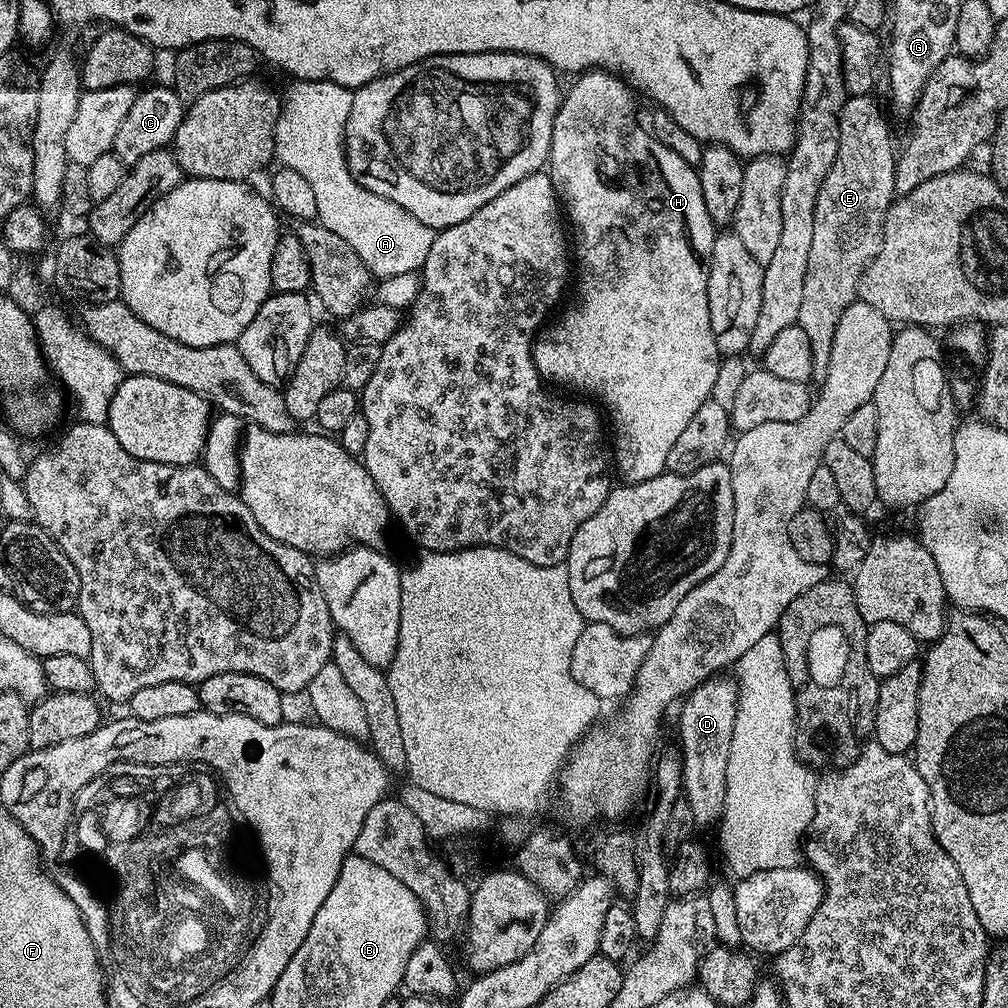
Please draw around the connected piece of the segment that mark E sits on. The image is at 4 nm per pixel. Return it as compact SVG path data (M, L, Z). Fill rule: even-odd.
M872 94L867 96L849 96L848 101L842 106L840 125L838 126L838 134L840 135L838 138L838 158L835 164L830 166L830 170L822 182L822 190L818 190L818 202L814 205L814 234L810 245L810 258L806 258L806 278L802 285L802 306L798 309L796 323L800 325L800 329L806 334L806 339L810 342L812 374L816 378L822 378L826 374L828 363L830 362L830 350L834 346L834 330L838 326L838 318L842 318L842 310L846 310L846 306L850 306L858 299L856 287L868 263L880 253L880 243L884 233L884 219L889 208L892 206L892 201L897 199L898 196L896 190L896 157L898 152L894 144L892 148L892 134L888 130L888 120L884 117L884 112L880 109L880 104L874 97L875 95Z

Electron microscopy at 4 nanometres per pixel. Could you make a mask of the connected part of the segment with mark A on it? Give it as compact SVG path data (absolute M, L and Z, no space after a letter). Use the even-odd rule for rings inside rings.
M293 79L291 83L282 92L280 117L274 130L274 156L277 161L280 159L279 163L283 167L298 170L298 174L302 174L306 182L310 182L314 193L316 220L326 226L326 230L334 230L338 238L343 238L350 245L350 250L354 250L354 254L358 254L358 258L366 262L373 277L420 272L426 262L426 254L430 254L430 246L434 246L437 229L426 226L421 220L414 218L414 214L402 210L402 206L366 190L348 173L348 164L344 160L344 124L350 114L353 89L329 80Z

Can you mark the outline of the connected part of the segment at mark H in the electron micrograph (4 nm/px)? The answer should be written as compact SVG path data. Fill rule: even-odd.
M589 70L577 75L572 89L563 93L560 108L554 118L552 141L548 151L546 171L552 177L556 187L563 215L570 225L570 232L576 235L574 240L574 288L576 293L568 304L568 309L547 326L541 327L532 342L532 357L540 379L545 382L553 380L556 384L565 384L568 388L577 388L585 397L597 396L604 403L603 411L613 416L612 424L616 427L616 452L614 448L614 468L620 471L624 484L646 482L650 478L663 476L666 471L666 458L670 455L675 440L690 422L690 417L697 412L698 406L713 395L716 379L720 376L722 357L714 342L714 330L710 330L710 302L708 301L708 260L712 257L712 247L718 235L718 226L706 210L702 198L699 171L693 165L682 162L674 150L662 146L640 125L638 119L637 93L617 73L607 70Z

